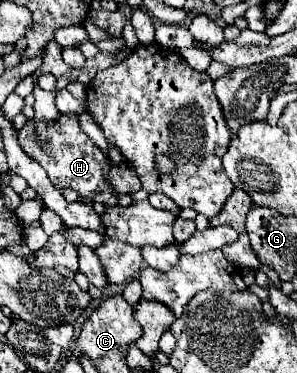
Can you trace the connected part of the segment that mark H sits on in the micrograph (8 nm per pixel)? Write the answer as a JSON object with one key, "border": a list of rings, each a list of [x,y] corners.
{"border":[[[65,114],[57,122],[35,122],[27,120],[23,128],[17,130],[17,140],[35,162],[43,166],[53,186],[63,192],[65,188],[75,190],[83,198],[97,200],[105,206],[115,206],[121,194],[133,194],[141,188],[137,172],[131,164],[115,164],[109,156],[93,144],[93,140],[81,130],[77,114]]]}

